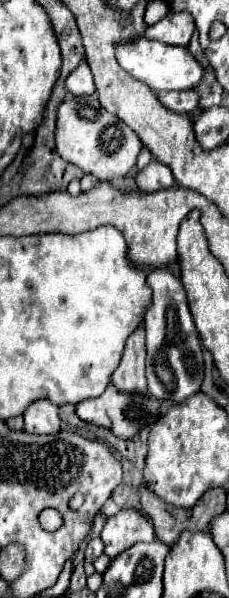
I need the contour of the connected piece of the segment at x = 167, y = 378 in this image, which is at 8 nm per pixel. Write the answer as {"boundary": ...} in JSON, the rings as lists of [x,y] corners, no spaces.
{"boundary":[[[152,270],[146,280],[152,290],[152,302],[144,312],[146,328],[146,380],[148,394],[164,402],[184,402],[188,396],[200,392],[204,380],[204,362],[202,362],[202,344],[194,328],[186,290],[178,276],[170,270]]]}

